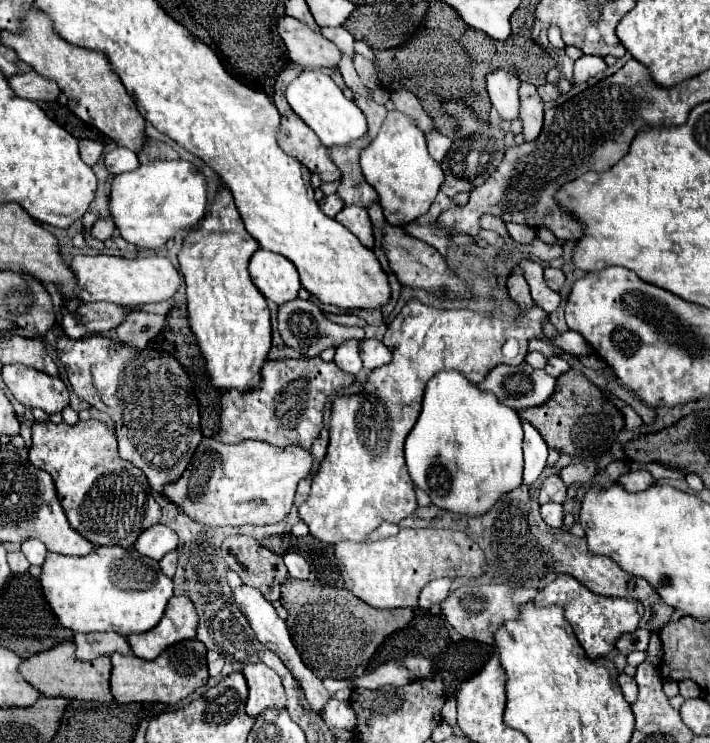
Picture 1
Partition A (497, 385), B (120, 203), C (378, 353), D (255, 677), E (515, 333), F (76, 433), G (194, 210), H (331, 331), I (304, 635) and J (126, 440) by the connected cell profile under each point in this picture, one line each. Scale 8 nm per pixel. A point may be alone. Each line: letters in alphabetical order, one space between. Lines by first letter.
A
B G
C
D
E
F
H
I
J

